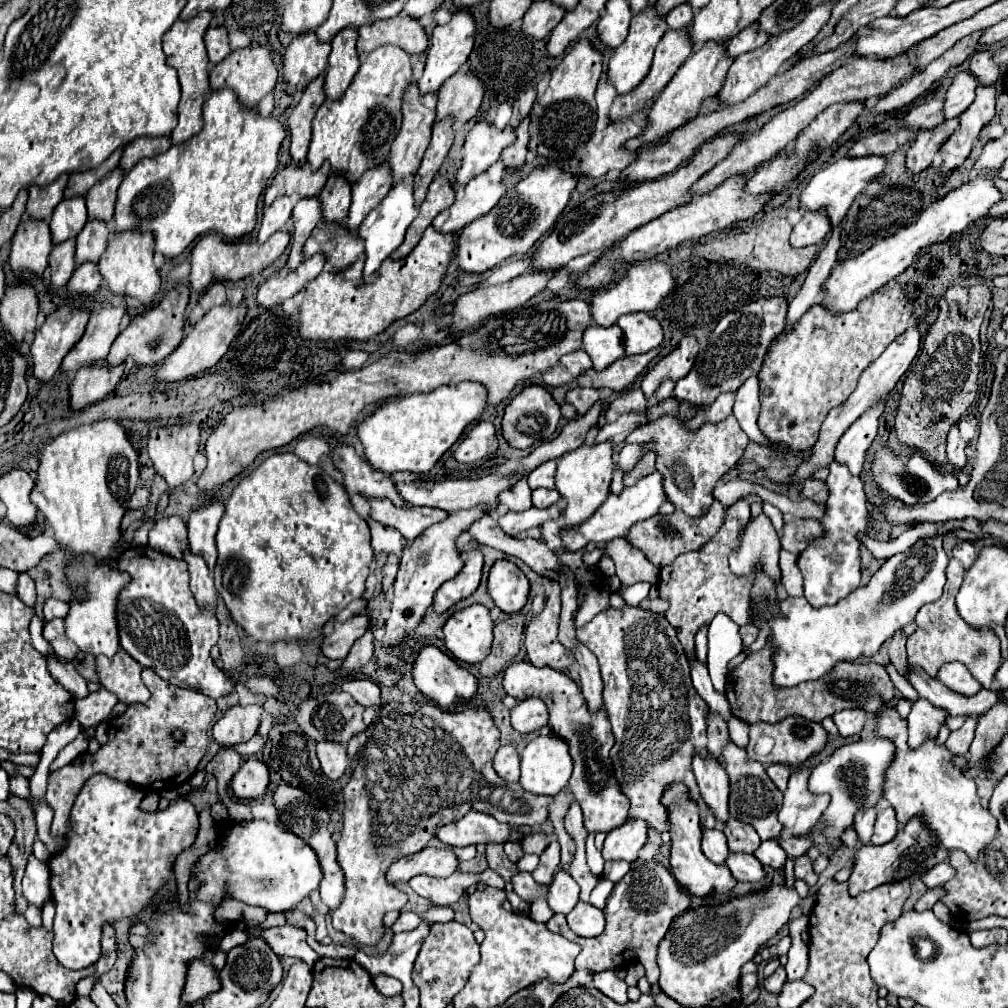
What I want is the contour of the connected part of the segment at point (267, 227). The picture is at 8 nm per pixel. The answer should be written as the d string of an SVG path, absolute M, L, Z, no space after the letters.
M283 196L281 200L275 200L263 212L263 220L261 220L261 226L259 226L257 242L265 244L271 238L271 234L283 230L285 224L287 224L287 220L291 218L291 210L293 210L293 202L287 196Z

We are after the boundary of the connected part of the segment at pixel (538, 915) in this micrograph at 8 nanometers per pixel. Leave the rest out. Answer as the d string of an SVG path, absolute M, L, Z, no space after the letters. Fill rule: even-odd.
M545 899L536 900L530 905L530 917L536 922L546 923L552 916L553 911Z

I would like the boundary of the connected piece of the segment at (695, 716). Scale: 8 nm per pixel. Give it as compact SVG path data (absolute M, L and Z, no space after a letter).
M625 606L621 610L609 608L599 612L591 622L577 628L577 638L583 646L587 646L599 660L601 676L603 676L603 708L609 716L615 734L615 746L611 748L611 760L615 768L615 780L621 792L629 798L631 810L629 818L645 820L657 834L669 832L669 810L661 802L665 790L677 782L683 782L689 788L689 798L693 802L701 800L691 760L695 754L709 756L707 752L707 716L709 706L691 682L689 660L681 648L677 638L677 630L665 620L663 614L647 612L643 608Z

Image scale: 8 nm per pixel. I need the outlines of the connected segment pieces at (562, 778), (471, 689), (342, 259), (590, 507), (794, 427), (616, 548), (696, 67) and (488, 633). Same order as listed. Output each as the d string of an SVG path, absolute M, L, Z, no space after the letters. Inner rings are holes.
M555 734L539 736L529 742L521 754L521 786L527 792L555 796L563 788L573 772L573 760L569 746Z
M427 646L419 652L413 666L413 682L431 702L435 702L445 710L451 710L457 702L471 702L473 696L477 696L477 688L479 688L477 678L469 670L457 666L455 660L451 660L445 652L441 652L435 646Z
M319 224L311 232L303 246L303 258L307 260L317 252L325 256L333 272L349 268L363 254L361 244L357 244L357 234L351 234L347 228L325 228L325 224Z
M609 442L597 444L597 446L581 446L573 452L567 452L559 464L557 464L557 476L555 476L555 488L559 494L565 498L567 506L561 512L563 516L563 530L575 528L577 524L583 524L587 518L595 514L595 510L605 502L605 498L611 494L609 484L611 484L611 474L613 474L613 446Z
M899 286L879 290L855 310L841 316L813 306L789 336L775 344L759 372L761 414L759 430L771 444L783 444L793 452L813 448L819 428L831 408L841 406L857 388L861 372L905 332L911 322L911 306Z
M625 536L611 540L605 554L613 558L617 566L617 578L623 586L631 586L635 582L658 584L660 569L651 564L645 554L637 550L637 546L633 546Z
M709 44L709 48L699 48L695 50L685 62L683 66L677 70L677 74L669 80L669 84L665 86L665 90L659 94L659 98L653 102L653 106L649 108L649 122L643 128L643 132L631 140L625 142L625 150L635 152L637 148L659 140L661 136L669 134L673 128L679 128L681 124L693 120L699 114L701 104L707 98L715 98L717 92L721 90L723 78L729 70L729 64L733 60L729 60L729 56L725 56L725 44L721 44L721 48L717 48L715 44Z
M473 604L449 616L443 626L447 650L461 662L479 664L491 652L493 644L493 620L489 608Z

